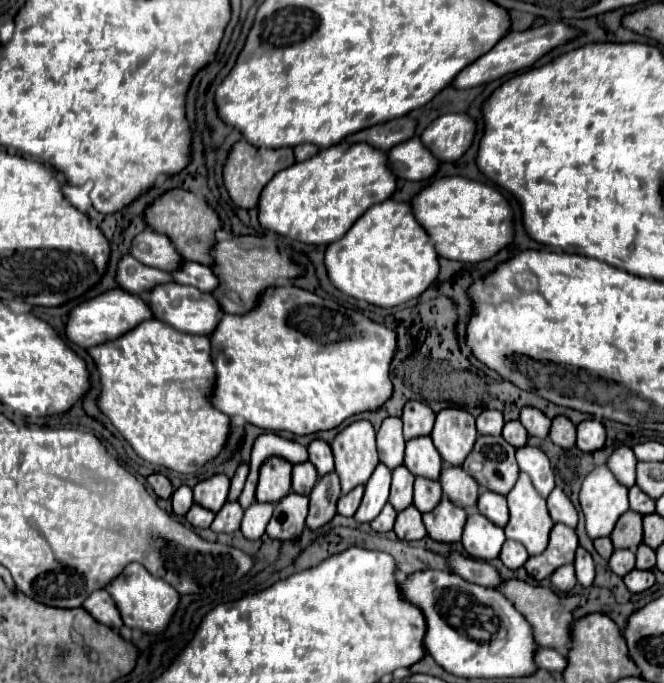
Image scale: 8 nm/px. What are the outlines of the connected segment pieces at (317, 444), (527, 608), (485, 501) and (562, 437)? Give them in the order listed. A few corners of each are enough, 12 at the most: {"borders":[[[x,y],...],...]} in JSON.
{"borders":[[[328,442],[308,446],[310,462],[320,476],[334,472],[334,456]],[[506,580],[498,592],[534,626],[542,648],[568,652],[580,594]],[[482,492],[478,510],[500,528],[510,518],[508,502]],[[554,418],[550,440],[562,448],[576,444],[576,426]]]}

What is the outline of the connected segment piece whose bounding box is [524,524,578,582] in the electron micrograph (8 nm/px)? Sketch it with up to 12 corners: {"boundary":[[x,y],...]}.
{"boundary":[[556,524],[550,544],[540,556],[530,556],[526,572],[542,582],[578,550],[574,528]]}

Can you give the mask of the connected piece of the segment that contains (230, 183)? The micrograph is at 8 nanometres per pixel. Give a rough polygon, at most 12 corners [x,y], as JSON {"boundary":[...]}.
{"boundary":[[236,142],[224,184],[240,208],[256,208],[276,172],[292,166],[290,146]]}

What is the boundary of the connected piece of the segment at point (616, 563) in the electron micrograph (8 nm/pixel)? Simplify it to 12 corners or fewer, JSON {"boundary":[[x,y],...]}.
{"boundary":[[616,550],[608,564],[618,576],[636,568],[634,550]]}

